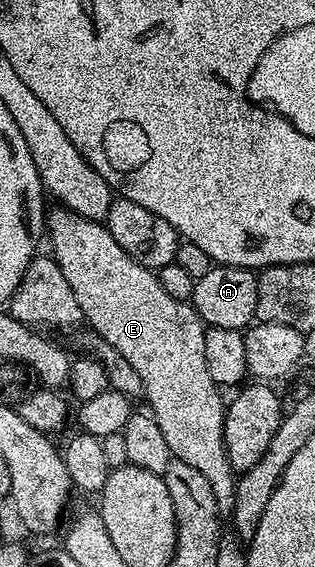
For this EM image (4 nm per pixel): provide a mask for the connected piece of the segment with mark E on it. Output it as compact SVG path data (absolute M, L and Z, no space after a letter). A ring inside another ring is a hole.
M54 207L47 216L47 237L53 260L63 270L63 278L75 293L79 301L79 310L84 323L92 331L98 332L107 343L115 346L131 366L139 373L139 382L143 382L144 399L149 399L148 411L159 422L159 430L167 438L167 446L171 446L174 460L187 462L187 466L199 470L203 478L211 485L211 494L215 494L217 510L222 514L233 511L236 498L238 473L234 472L227 458L225 449L225 409L226 401L221 401L219 386L211 378L207 370L207 354L203 354L205 329L207 327L201 316L193 309L189 300L171 298L161 285L160 275L154 269L143 266L131 258L111 238L104 223L100 220L88 220L79 214L70 212L68 208Z

